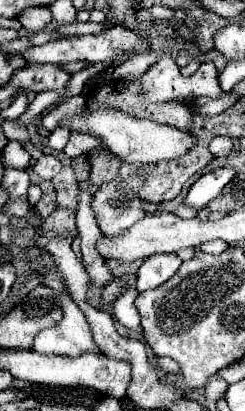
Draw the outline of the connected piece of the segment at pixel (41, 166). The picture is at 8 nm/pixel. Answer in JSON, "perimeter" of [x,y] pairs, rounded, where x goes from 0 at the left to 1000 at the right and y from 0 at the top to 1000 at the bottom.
{"perimeter":[[[176,377],[151,397],[143,397],[143,406],[135,406],[135,416],[167,431],[167,436],[216,436],[241,416],[249,416],[249,392],[233,387],[233,382],[216,382],[216,377]]]}

